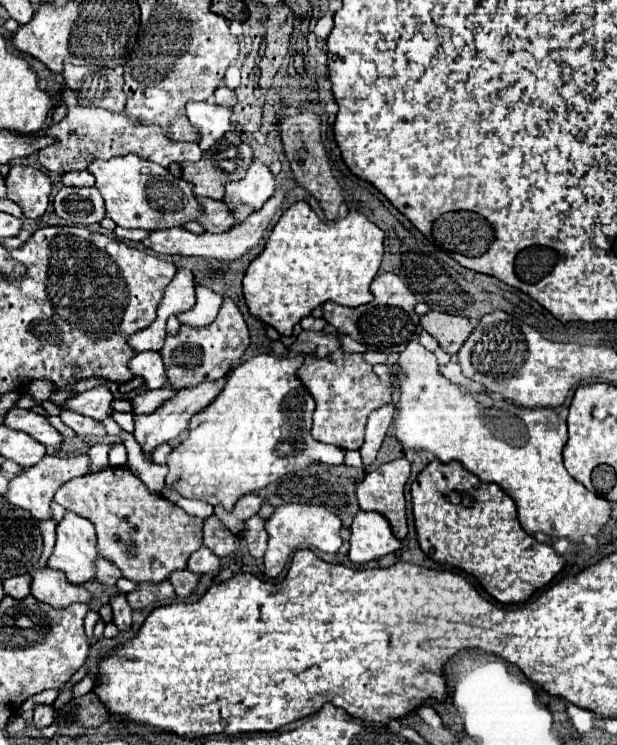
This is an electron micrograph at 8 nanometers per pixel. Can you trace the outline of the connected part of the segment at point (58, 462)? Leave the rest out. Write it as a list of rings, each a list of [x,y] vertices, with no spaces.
[[[48,454],[42,458],[42,462],[38,462],[36,466],[22,470],[18,476],[14,476],[8,484],[8,490],[2,494],[6,498],[8,504],[18,506],[28,510],[36,520],[44,520],[44,518],[52,518],[50,512],[50,500],[54,496],[54,492],[68,482],[70,478],[76,476],[84,476],[86,472],[90,472],[90,458],[88,454],[78,454],[78,456],[56,456],[56,454]]]

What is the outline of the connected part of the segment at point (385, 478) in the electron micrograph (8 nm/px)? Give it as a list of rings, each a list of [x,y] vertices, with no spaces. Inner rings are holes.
[[[398,458],[392,462],[382,464],[378,470],[368,472],[366,478],[356,486],[356,498],[358,498],[358,506],[362,510],[370,510],[370,512],[380,512],[382,516],[386,516],[386,520],[392,526],[392,532],[398,540],[402,540],[408,534],[408,524],[406,524],[406,502],[404,502],[404,486],[406,480],[410,476],[410,462],[406,458]]]

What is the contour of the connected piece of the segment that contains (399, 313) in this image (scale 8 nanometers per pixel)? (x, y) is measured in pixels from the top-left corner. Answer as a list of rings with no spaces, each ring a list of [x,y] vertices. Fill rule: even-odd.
[[[392,272],[378,274],[372,282],[374,300],[356,308],[348,306],[334,306],[332,314],[328,316],[328,324],[332,324],[340,334],[348,334],[356,342],[364,344],[368,350],[376,352],[402,352],[410,340],[418,340],[422,328],[418,322],[418,314],[414,312],[416,298],[408,290],[408,286]]]

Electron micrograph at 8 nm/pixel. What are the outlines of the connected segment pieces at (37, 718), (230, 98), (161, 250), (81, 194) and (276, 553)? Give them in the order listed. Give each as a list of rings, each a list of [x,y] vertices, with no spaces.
[[[36,704],[34,706],[34,720],[32,720],[32,724],[36,728],[50,726],[52,720],[54,720],[54,706],[52,704]]]
[[[224,84],[218,86],[218,90],[214,92],[214,102],[220,104],[220,106],[226,106],[226,108],[232,108],[236,104],[236,96],[230,88],[226,88]]]
[[[276,188],[272,200],[268,200],[264,204],[262,210],[258,210],[258,214],[252,214],[250,218],[244,220],[244,224],[230,228],[228,232],[220,232],[220,234],[192,234],[184,228],[168,228],[168,230],[158,230],[158,232],[150,232],[150,236],[144,240],[144,246],[152,248],[158,254],[180,254],[180,256],[204,256],[204,258],[218,258],[218,260],[238,260],[244,254],[248,254],[254,246],[258,246],[258,242],[262,240],[266,228],[272,224],[272,220],[276,218],[276,214],[280,212],[280,206],[284,202],[284,188]]]
[[[64,186],[54,196],[54,212],[70,224],[96,224],[104,218],[104,202],[98,190]]]
[[[282,504],[282,506],[276,506],[274,514],[266,520],[266,532],[268,532],[268,550],[264,554],[266,576],[276,578],[284,570],[290,554],[296,550],[316,548],[316,550],[332,552],[332,554],[338,552],[338,548],[342,546],[340,530],[342,530],[340,518],[334,512],[326,510],[324,506],[316,506],[316,504]]]

